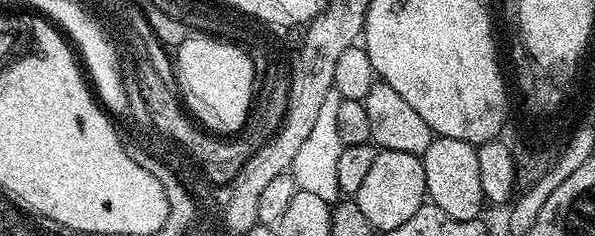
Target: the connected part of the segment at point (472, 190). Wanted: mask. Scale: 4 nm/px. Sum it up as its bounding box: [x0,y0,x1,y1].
[421,137,486,220]

